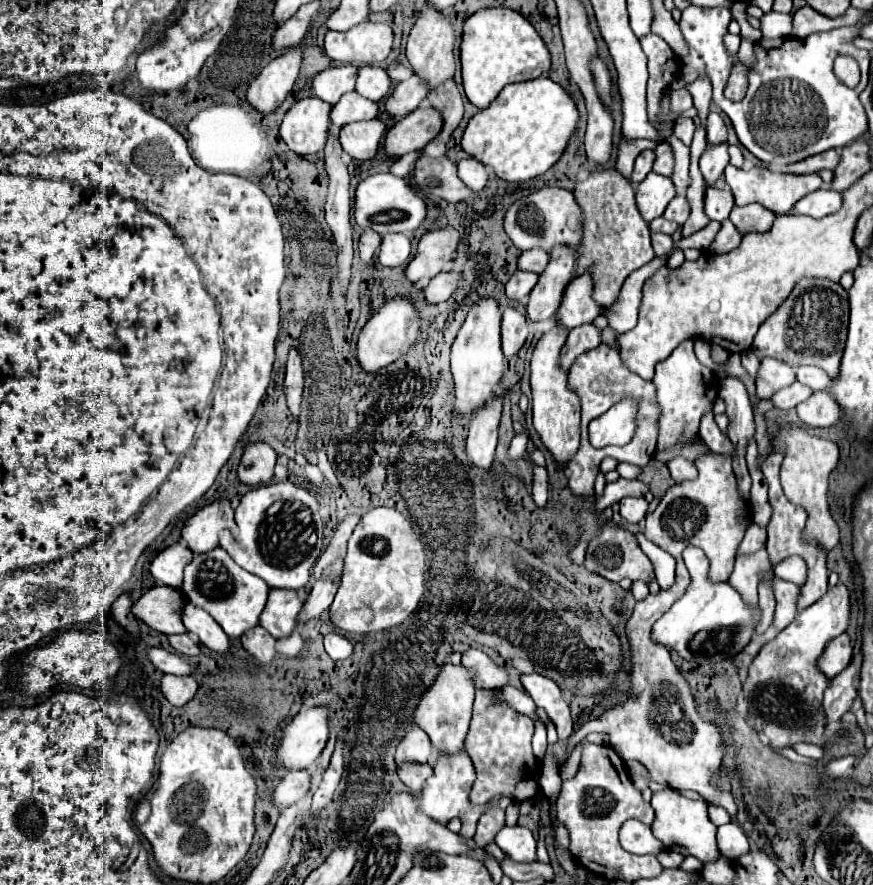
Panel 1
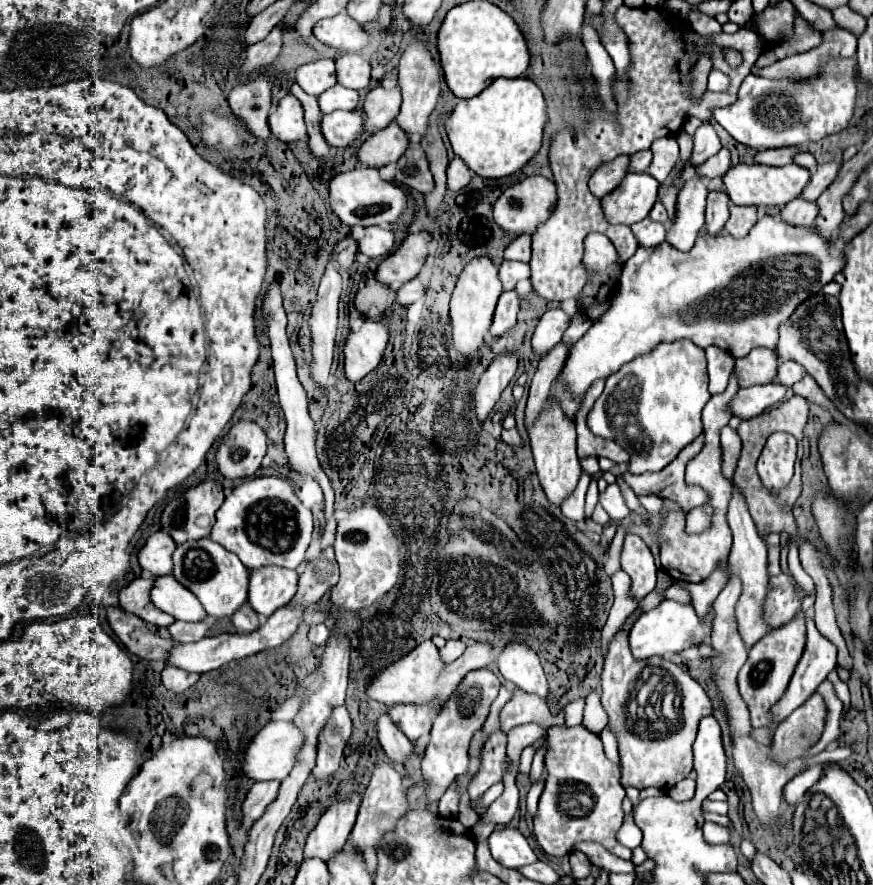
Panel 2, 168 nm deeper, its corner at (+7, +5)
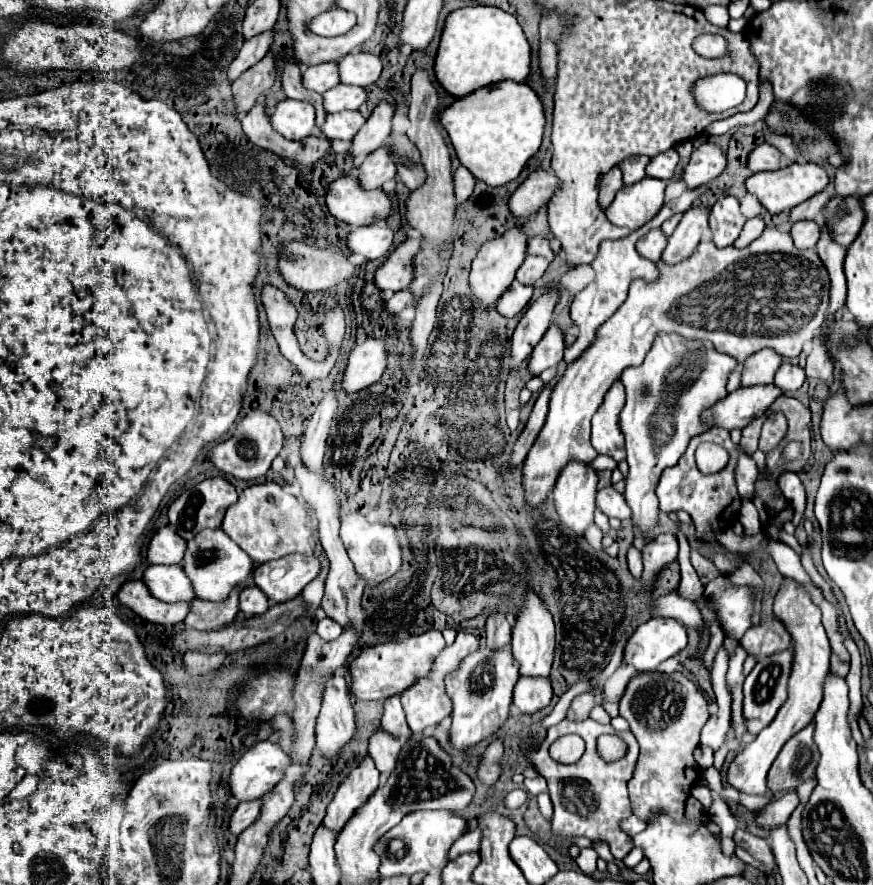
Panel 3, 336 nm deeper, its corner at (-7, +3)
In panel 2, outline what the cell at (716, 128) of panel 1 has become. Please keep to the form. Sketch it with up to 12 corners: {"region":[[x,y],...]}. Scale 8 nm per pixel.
{"region":[[704,122],[694,134],[690,166],[718,154],[718,134]]}

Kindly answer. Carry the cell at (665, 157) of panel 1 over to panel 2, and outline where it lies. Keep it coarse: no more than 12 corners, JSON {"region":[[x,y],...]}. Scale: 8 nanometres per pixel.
{"region":[[652,152],[632,154],[628,172],[646,172]]}

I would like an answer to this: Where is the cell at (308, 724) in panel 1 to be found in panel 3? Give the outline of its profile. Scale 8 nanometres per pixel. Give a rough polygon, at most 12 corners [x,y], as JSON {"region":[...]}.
{"region":[[258,742],[232,768],[230,790],[258,800],[286,776],[290,754]]}

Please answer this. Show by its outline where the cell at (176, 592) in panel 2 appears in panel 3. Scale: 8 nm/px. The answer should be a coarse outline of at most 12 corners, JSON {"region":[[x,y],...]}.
{"region":[[148,566],[152,596],[192,604],[194,586],[182,566]]}

